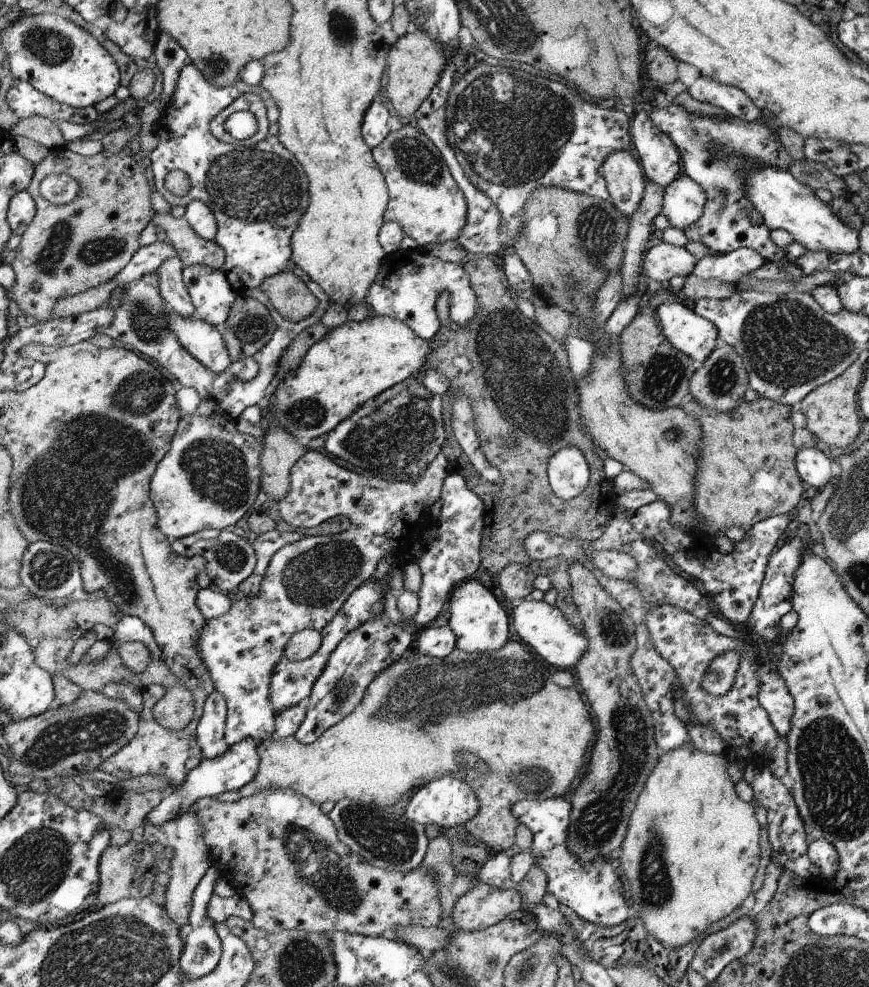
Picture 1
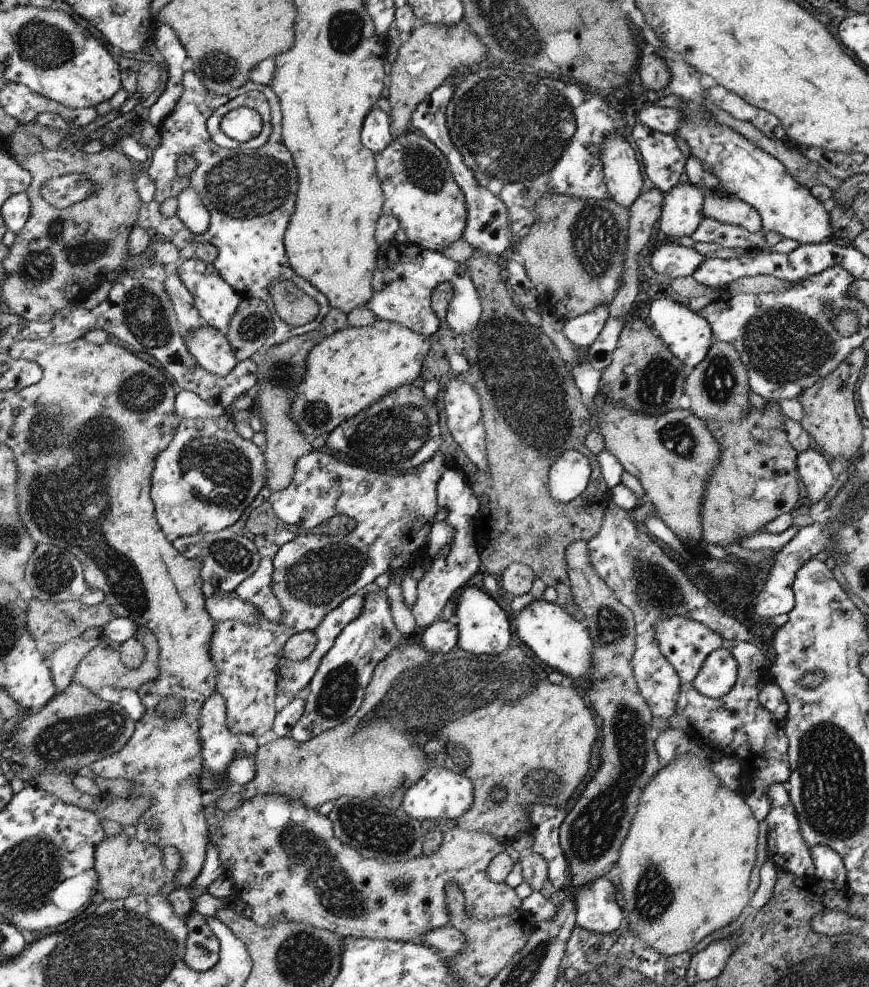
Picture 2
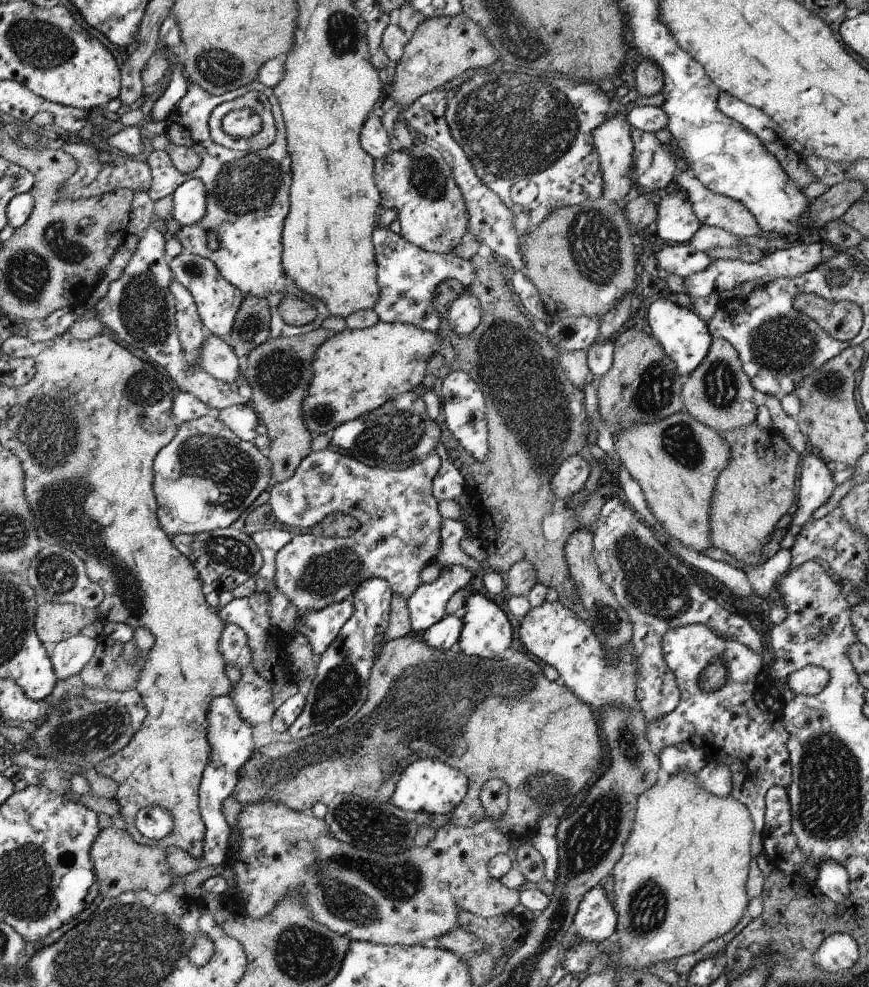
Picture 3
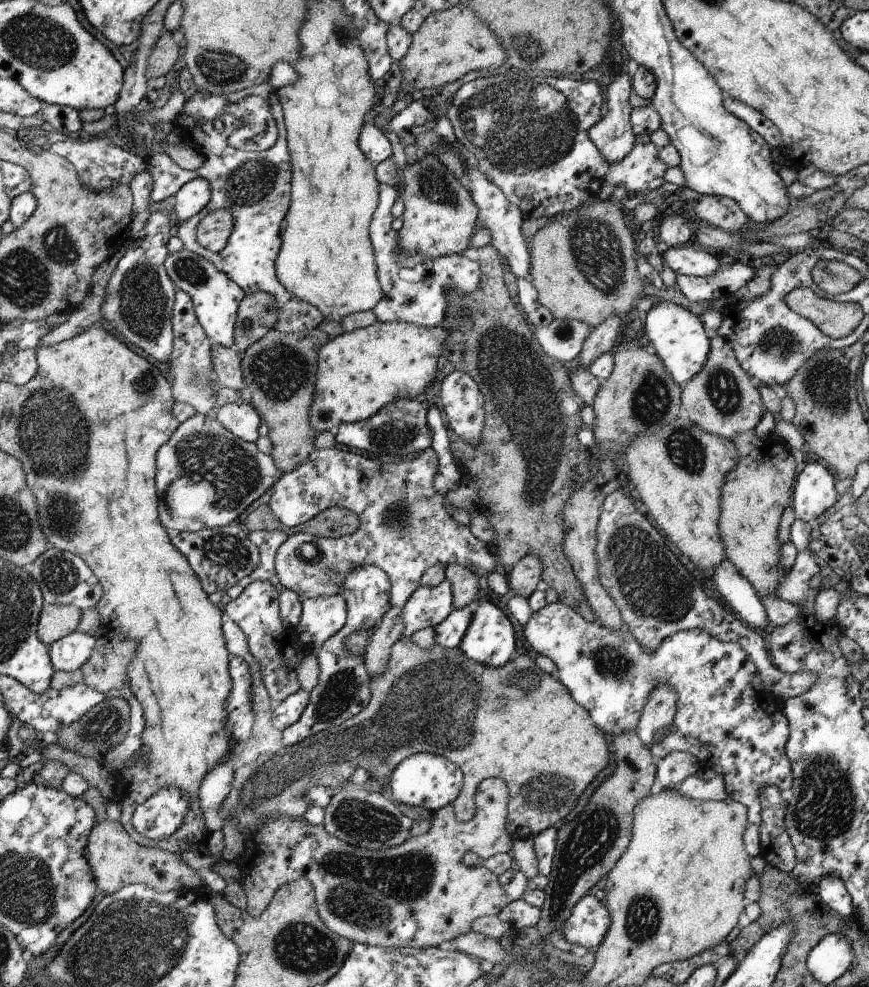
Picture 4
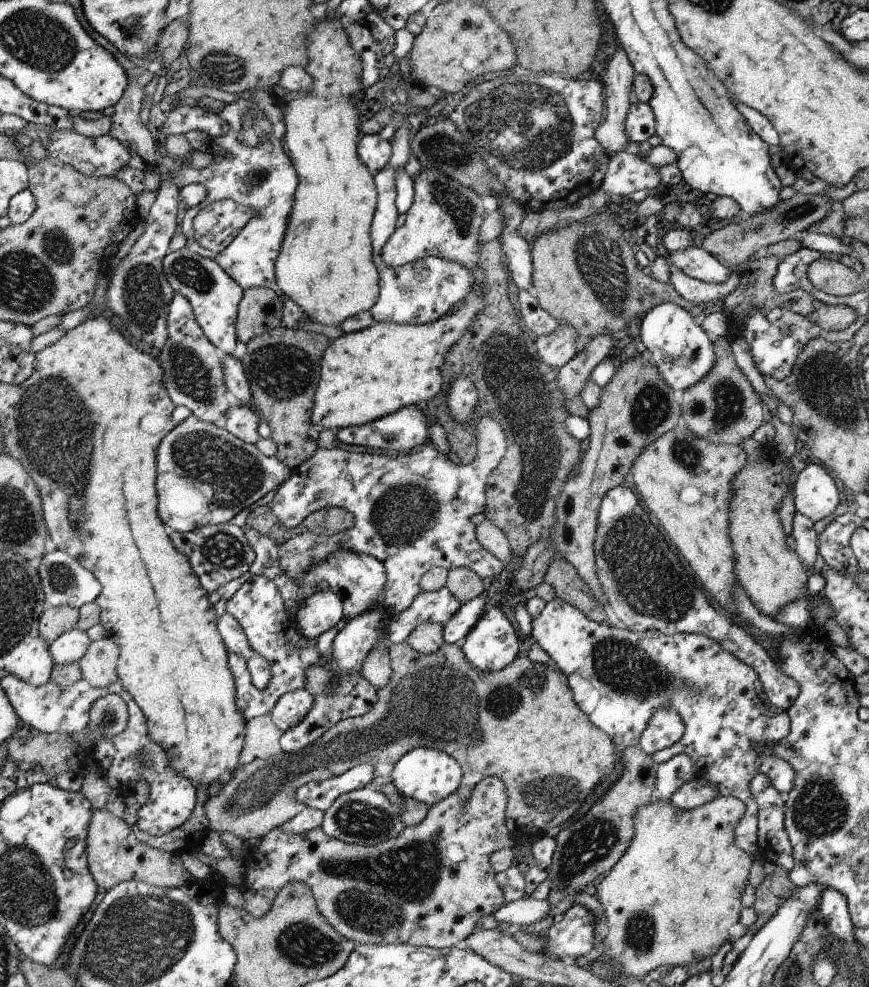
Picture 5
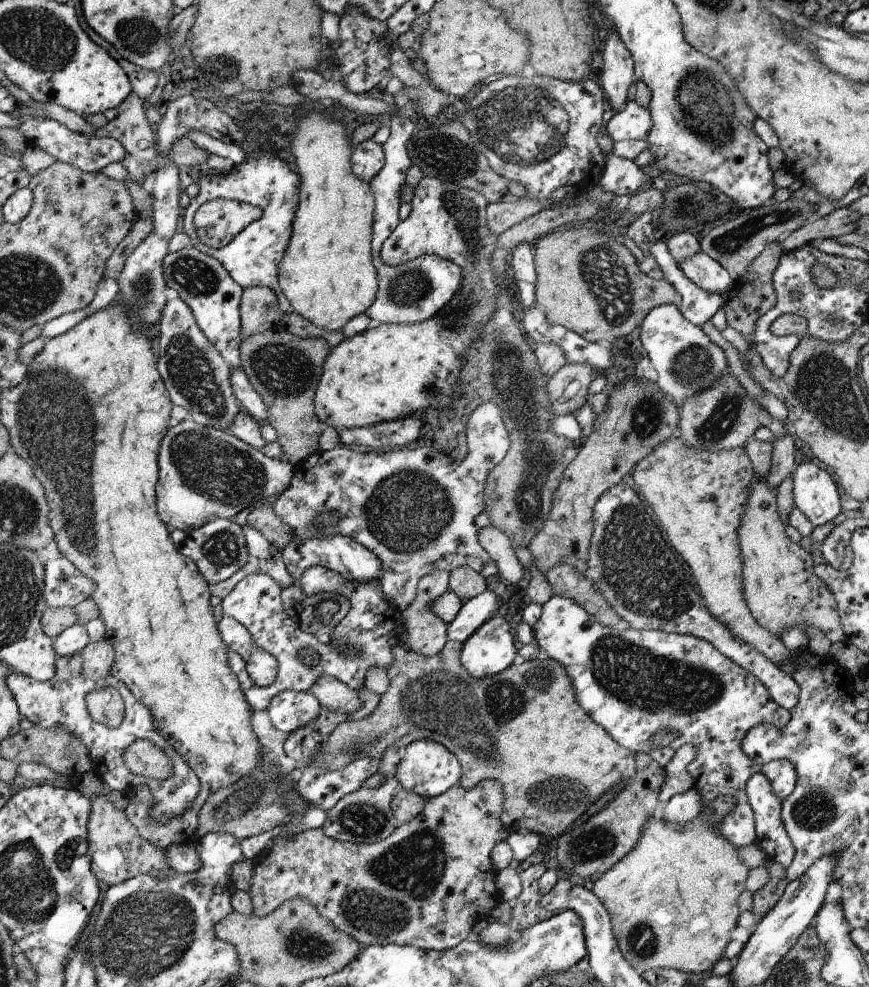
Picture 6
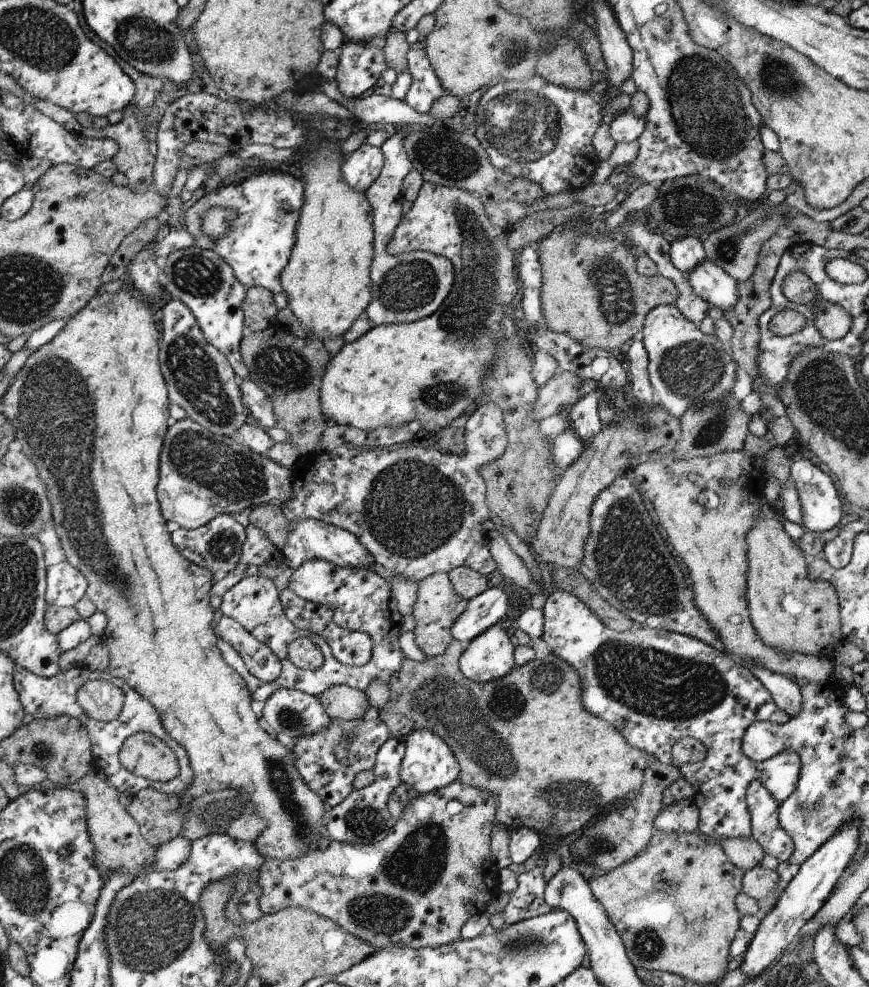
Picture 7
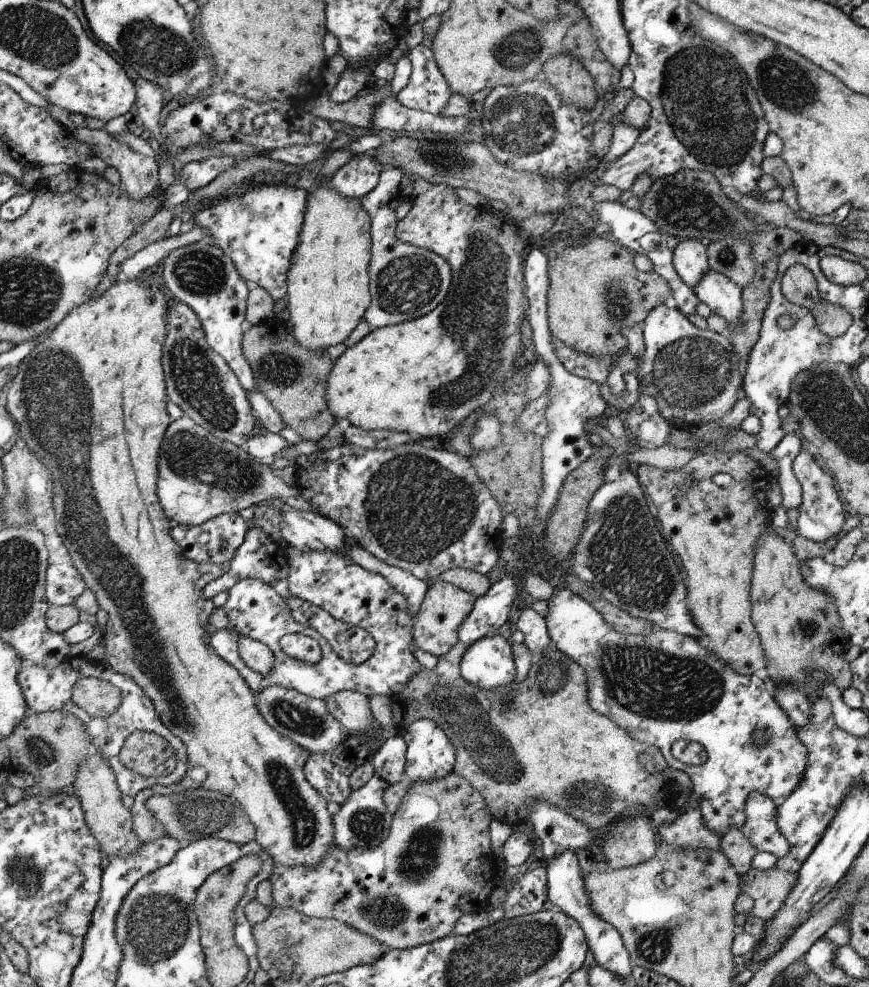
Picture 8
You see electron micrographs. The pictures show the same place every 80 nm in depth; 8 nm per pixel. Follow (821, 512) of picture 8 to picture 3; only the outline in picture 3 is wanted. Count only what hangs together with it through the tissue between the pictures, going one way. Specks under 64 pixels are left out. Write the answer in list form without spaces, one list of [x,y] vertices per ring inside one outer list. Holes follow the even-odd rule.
[[[811,453],[803,456],[800,496],[792,511],[792,514],[796,514],[793,517],[793,524],[796,526],[804,527],[806,522],[813,519],[813,512],[826,504],[833,495],[837,495],[834,492],[837,486],[833,480],[833,473],[828,467],[819,456]]]

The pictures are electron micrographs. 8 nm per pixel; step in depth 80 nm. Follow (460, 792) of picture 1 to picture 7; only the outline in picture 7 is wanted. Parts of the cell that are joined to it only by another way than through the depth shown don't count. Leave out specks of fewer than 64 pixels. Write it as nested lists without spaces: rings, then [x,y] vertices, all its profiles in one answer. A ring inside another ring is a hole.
[[[423,729],[412,732],[404,740],[404,744],[405,759],[402,760],[401,783],[408,784],[418,794],[440,791],[460,778],[461,768],[456,754],[442,737]]]

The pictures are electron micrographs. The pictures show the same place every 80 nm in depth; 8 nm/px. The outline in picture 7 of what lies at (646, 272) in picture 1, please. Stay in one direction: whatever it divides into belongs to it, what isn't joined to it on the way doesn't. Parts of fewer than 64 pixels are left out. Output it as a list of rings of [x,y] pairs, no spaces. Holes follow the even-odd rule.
[[[707,259],[702,262],[702,266],[692,270],[687,278],[698,298],[723,312],[734,308],[740,300],[737,281]]]

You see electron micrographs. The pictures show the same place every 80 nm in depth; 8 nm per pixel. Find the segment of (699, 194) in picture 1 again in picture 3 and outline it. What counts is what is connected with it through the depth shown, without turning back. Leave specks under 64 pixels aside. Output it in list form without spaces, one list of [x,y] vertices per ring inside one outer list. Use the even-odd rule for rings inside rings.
[[[685,192],[664,196],[657,208],[655,223],[658,227],[655,236],[659,236],[668,245],[688,244],[701,226]]]

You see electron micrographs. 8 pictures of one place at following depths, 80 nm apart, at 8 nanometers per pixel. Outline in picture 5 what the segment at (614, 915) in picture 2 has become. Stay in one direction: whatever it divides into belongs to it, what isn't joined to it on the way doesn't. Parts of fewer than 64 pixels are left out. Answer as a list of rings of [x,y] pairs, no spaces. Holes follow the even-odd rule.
[[[573,905],[558,921],[554,921],[554,924],[542,936],[545,938],[545,943],[540,954],[568,964],[593,950],[594,936],[596,936],[594,934],[594,914],[586,906]]]

